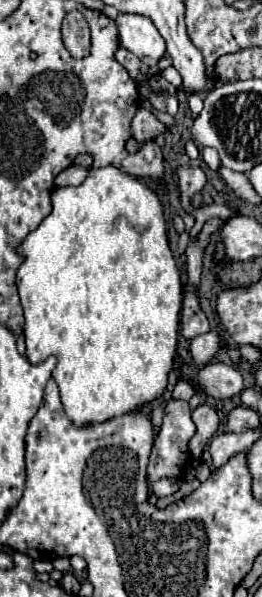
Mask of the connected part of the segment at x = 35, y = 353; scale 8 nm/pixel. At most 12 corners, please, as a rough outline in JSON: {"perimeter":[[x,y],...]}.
{"perimeter":[[115,165],[17,247],[27,359],[75,425],[163,395],[183,299]]}

